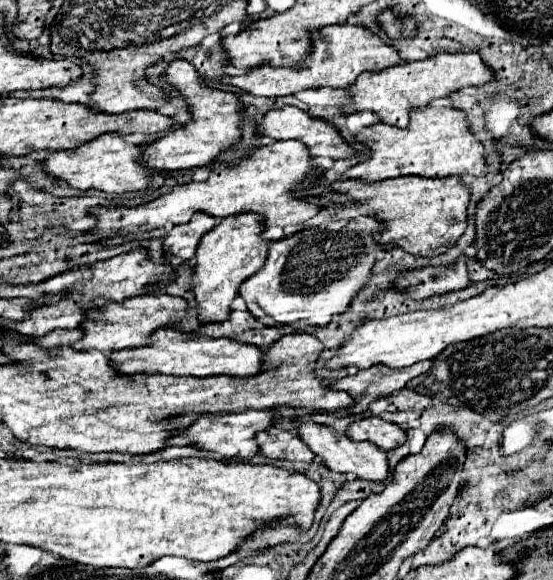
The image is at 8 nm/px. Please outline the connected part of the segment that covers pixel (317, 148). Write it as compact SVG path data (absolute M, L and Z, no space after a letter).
M286 105L282 109L272 109L264 115L264 119L258 123L258 133L272 137L272 139L298 139L302 141L312 157L332 157L332 159L348 159L356 155L356 149L352 149L340 135L340 131L326 119L320 117L310 117L308 113L304 113L298 107Z

